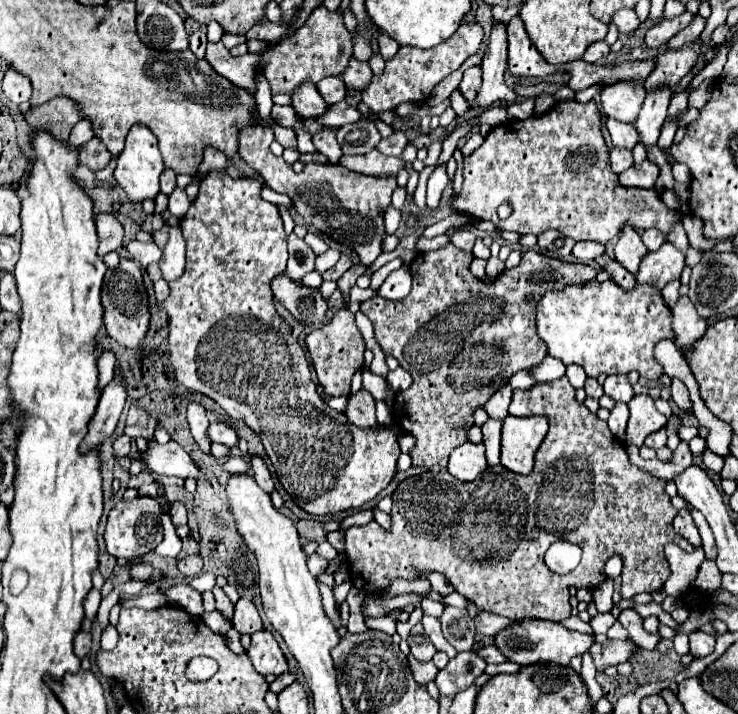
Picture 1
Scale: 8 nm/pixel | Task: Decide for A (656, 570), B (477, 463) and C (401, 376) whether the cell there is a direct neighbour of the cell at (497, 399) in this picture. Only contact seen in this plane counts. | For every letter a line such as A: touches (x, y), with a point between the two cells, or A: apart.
A: touches (510, 402)
B: apart
C: apart

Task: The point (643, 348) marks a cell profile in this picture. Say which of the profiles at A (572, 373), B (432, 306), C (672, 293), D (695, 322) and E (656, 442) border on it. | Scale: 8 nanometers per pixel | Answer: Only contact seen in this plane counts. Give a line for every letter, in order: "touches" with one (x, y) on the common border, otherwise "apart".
A: touches (579, 365)
B: touches (540, 300)
C: touches (664, 300)
D: touches (672, 326)
E: apart

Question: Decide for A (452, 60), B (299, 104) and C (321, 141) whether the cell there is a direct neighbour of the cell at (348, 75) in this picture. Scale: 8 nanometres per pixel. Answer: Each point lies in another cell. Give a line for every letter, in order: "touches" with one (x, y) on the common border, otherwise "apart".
A: touches (368, 83)
B: apart
C: apart

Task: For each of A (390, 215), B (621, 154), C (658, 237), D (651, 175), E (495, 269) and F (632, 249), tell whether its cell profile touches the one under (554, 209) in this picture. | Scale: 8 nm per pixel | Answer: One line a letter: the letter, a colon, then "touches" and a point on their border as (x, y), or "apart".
A: apart
B: touches (610, 164)
C: touches (656, 229)
D: touches (632, 186)
E: apart
F: touches (629, 224)

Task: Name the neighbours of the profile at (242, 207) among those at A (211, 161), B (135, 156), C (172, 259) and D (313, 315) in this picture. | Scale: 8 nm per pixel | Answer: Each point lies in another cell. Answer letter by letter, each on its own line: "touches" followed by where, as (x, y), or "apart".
A: touches (214, 169)
B: apart
C: touches (185, 253)
D: touches (270, 285)

